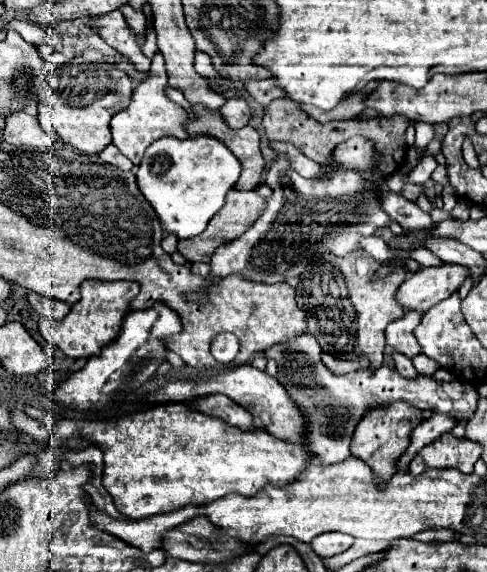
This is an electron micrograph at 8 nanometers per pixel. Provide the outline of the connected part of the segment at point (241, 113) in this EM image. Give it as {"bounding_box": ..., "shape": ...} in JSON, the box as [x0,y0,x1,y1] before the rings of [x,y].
{"bounding_box":[220,98,250,128],"shape":[[[230,98],[220,108],[220,116],[230,128],[244,128],[250,120],[250,110],[244,98]]]}

